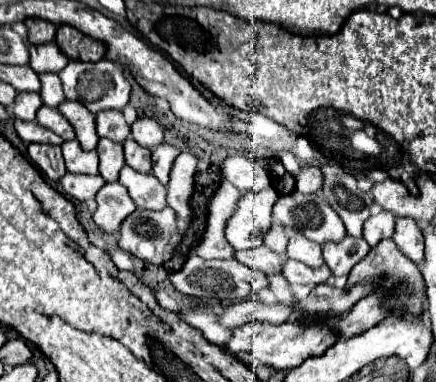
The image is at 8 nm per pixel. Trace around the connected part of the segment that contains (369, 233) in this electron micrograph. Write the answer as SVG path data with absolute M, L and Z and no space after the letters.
M381 211L377 215L371 215L363 227L363 239L373 247L381 239L391 237L391 233L395 229L393 225L395 225L395 217L389 211Z

